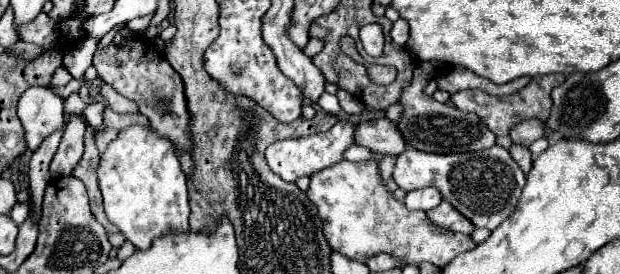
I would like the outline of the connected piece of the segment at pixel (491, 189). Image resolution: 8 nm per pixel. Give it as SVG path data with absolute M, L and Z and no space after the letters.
M493 144L481 152L459 152L459 154L427 154L419 150L405 150L397 156L393 178L405 192L435 186L441 196L477 228L495 230L515 210L515 204L525 186L525 174L511 158L509 150Z

